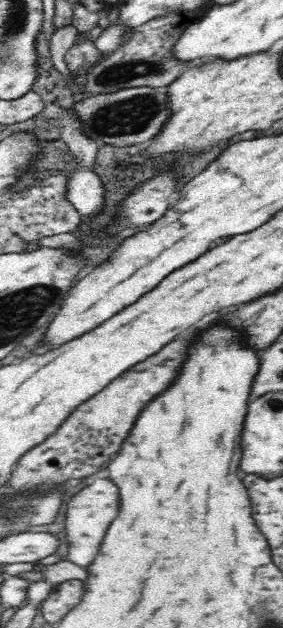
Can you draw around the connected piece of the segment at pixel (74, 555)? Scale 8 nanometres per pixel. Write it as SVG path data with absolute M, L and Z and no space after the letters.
M106 474L102 475L102 477L90 482L88 486L71 496L67 503L64 520L65 537L68 541L68 555L66 558L84 568L90 562L94 562L94 558L99 554L102 538L104 538L110 522L118 516L118 506L120 506L118 488L110 480L106 478Z

